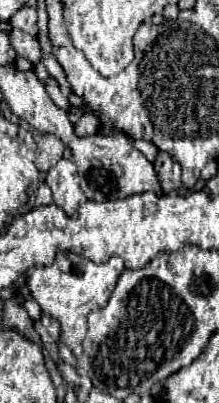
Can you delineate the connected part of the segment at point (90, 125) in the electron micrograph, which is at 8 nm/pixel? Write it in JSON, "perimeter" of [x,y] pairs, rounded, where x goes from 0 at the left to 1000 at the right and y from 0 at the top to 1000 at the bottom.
{"perimeter":[[[388,278],[342,308],[342,330],[361,340],[438,333],[452,308],[457,303],[438,288]]]}

